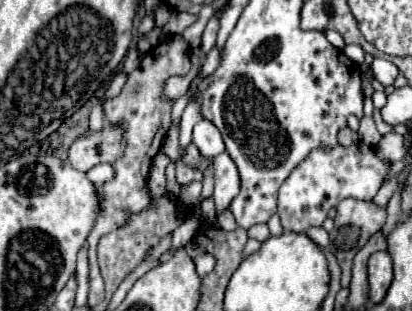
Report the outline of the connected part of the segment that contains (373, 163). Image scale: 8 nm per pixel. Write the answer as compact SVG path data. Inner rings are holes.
M353 143L349 147L335 145L331 149L311 149L311 153L291 171L287 181L279 189L277 215L285 231L303 233L313 225L321 225L327 219L331 207L337 207L343 199L353 197L359 201L371 201L383 179L389 171L389 165L381 161L365 143Z

